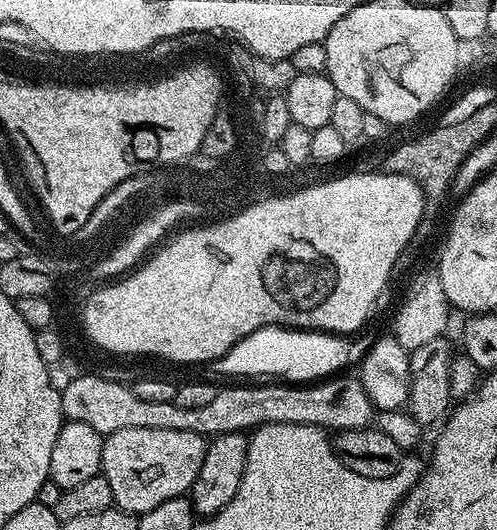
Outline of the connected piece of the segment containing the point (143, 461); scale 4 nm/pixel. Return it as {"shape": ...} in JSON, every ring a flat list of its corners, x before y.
{"shape":[[128,428,106,436,101,470,107,482,111,482,114,505,125,512,140,514,155,510,155,506,159,506,159,502,167,502,167,498,186,495,193,487,195,474,199,474,199,466,203,466,206,443,206,437,191,430]]}

